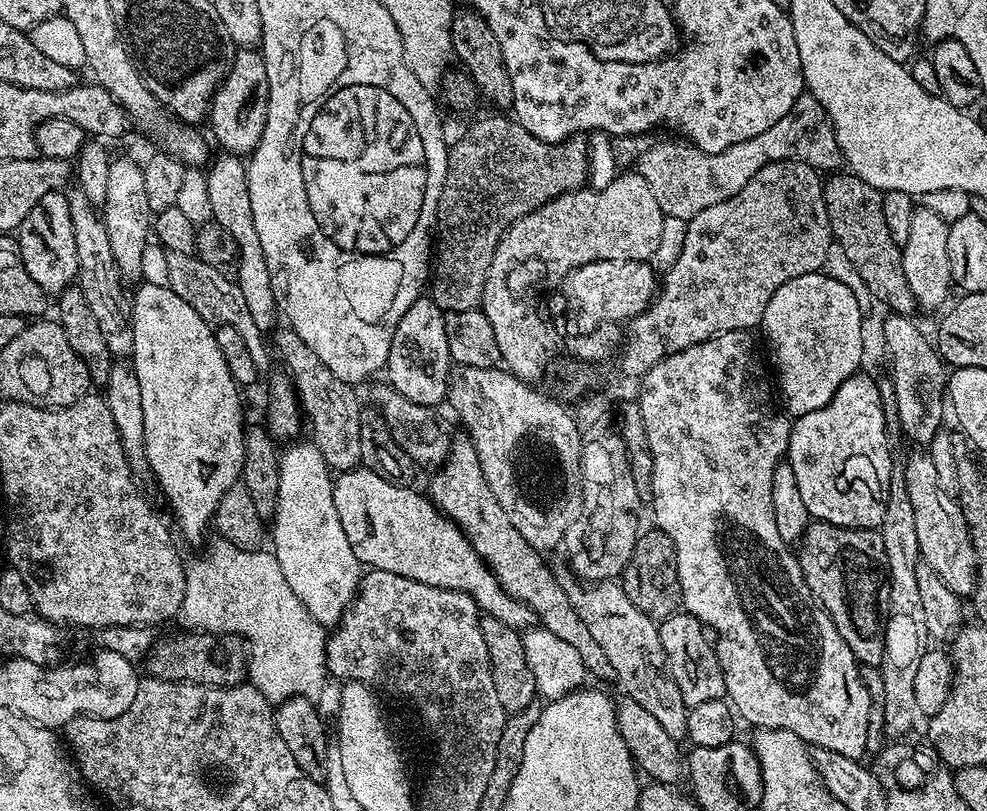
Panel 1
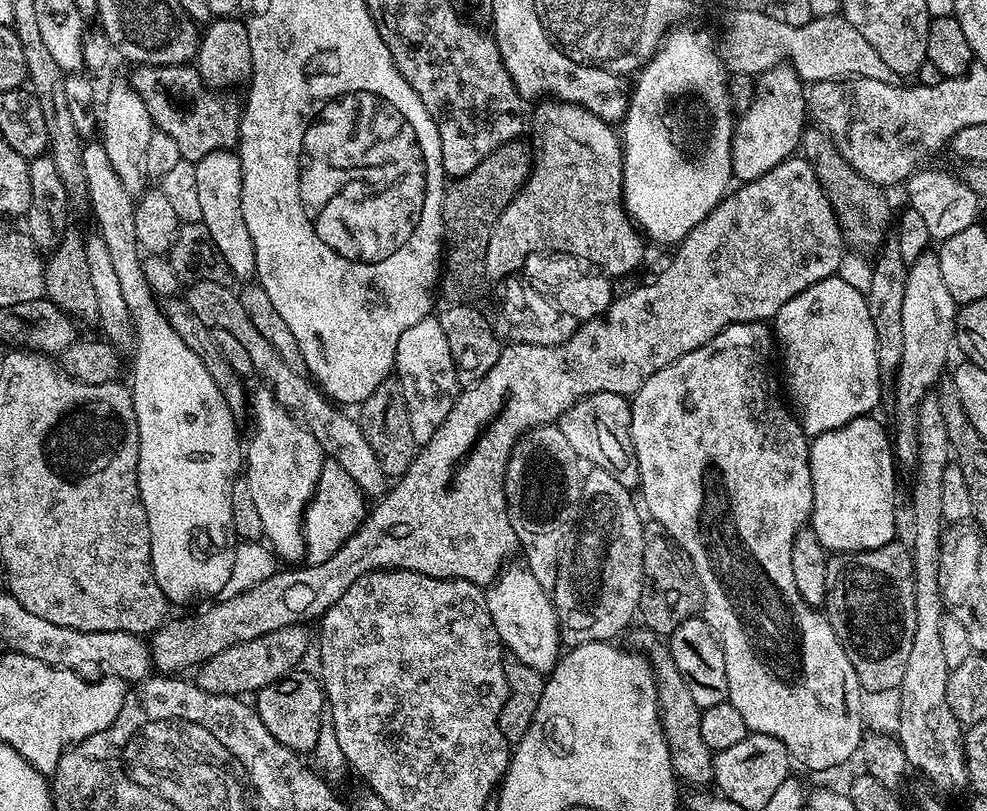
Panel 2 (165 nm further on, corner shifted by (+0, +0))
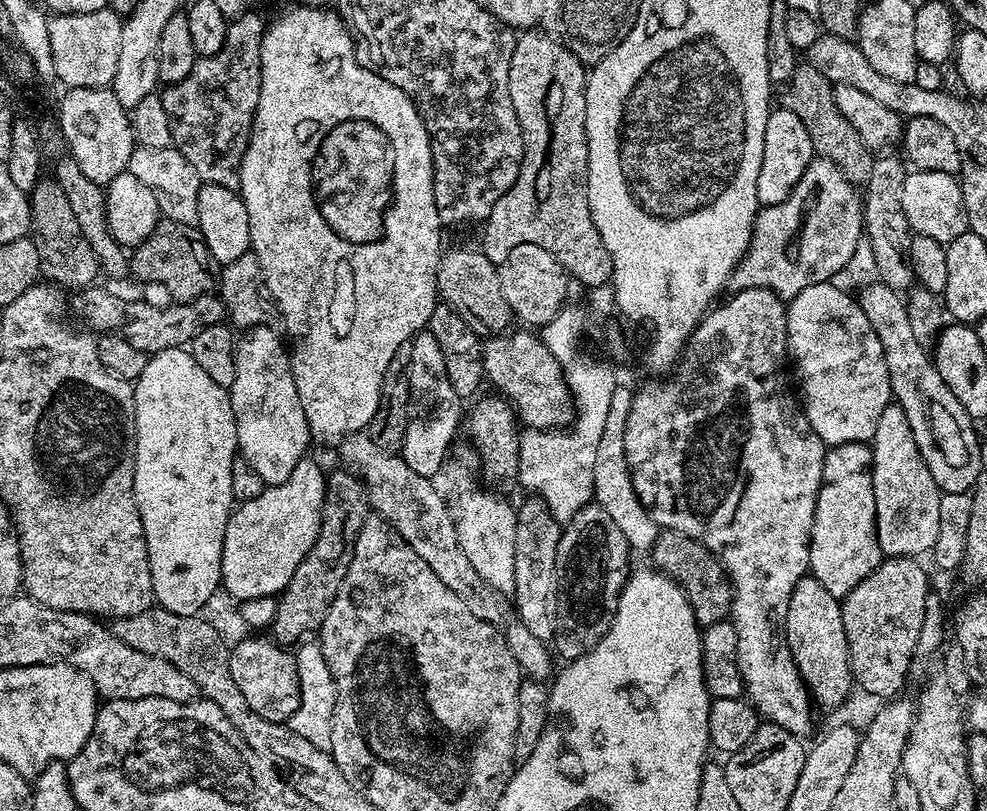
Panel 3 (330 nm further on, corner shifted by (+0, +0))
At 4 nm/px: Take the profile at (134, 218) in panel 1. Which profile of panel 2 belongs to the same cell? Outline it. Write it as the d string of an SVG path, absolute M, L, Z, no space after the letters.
M131 83L116 84L105 94L104 109L100 108L98 112L98 132L99 135L104 135L102 143L110 158L110 166L114 166L114 174L118 174L118 181L131 194L145 191L146 146L153 130L152 119L146 114L146 106Z

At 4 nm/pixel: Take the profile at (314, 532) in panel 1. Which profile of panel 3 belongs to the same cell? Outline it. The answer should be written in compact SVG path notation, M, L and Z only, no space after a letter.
M257 326L236 346L236 373L230 389L236 419L239 455L262 478L265 486L281 484L294 474L294 466L305 459L310 445L306 414L292 377L292 357L272 326Z

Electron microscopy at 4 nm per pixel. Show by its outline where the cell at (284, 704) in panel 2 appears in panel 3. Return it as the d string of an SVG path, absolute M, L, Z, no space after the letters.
M249 634L244 640L231 645L228 661L230 674L234 682L238 682L238 690L242 690L242 698L246 698L246 706L250 706L254 714L275 724L283 724L294 714L294 710L298 710L300 683L296 658L291 651L271 638L263 640L260 636Z

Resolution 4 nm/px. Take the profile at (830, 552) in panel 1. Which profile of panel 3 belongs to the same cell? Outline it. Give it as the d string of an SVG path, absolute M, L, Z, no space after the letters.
M894 556L881 559L878 567L871 572L850 594L842 598L842 626L846 626L848 657L852 667L852 679L861 692L868 692L872 698L892 698L904 688L904 675L917 659L918 634L922 634L922 618L926 618L926 598L930 595L928 576L919 559L910 556Z

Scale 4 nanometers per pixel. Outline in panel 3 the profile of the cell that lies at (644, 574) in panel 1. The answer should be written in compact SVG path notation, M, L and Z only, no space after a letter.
M660 530L650 551L651 563L665 576L669 576L686 594L694 610L694 618L701 629L714 622L729 619L732 611L732 581L728 579L719 559L704 544L699 544L681 532Z

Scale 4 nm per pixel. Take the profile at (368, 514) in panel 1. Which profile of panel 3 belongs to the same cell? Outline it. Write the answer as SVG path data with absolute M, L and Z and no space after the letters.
M305 458L298 462L298 466L294 466L294 474L290 474L286 482L267 485L262 494L258 494L258 498L237 503L233 507L232 516L226 522L226 538L222 542L220 583L236 602L276 598L284 591L290 578L294 578L294 570L298 570L298 562L302 562L302 558L318 538L325 491L326 472L311 458Z

